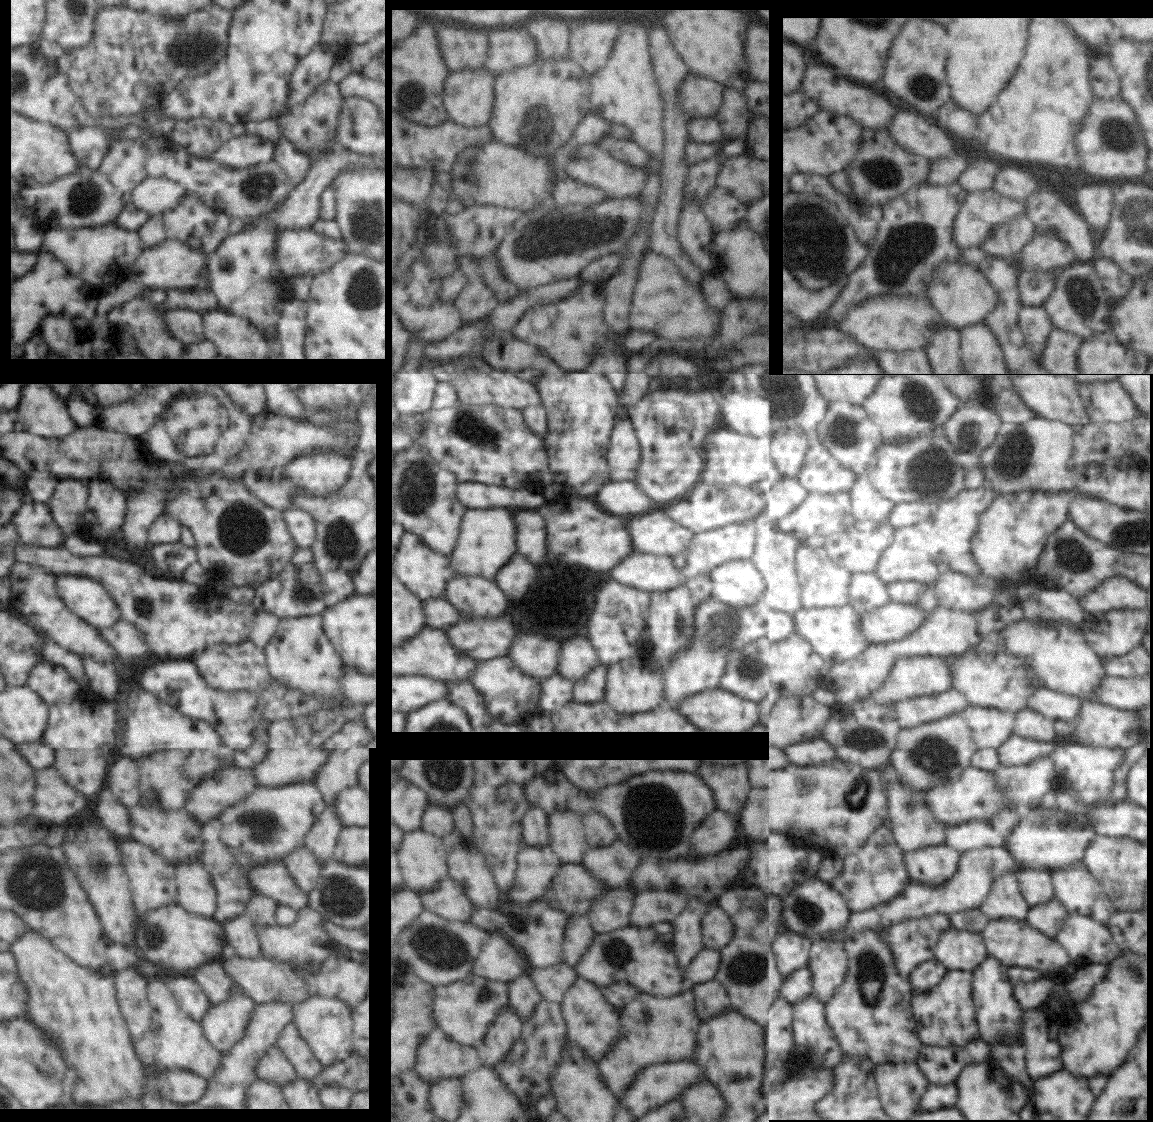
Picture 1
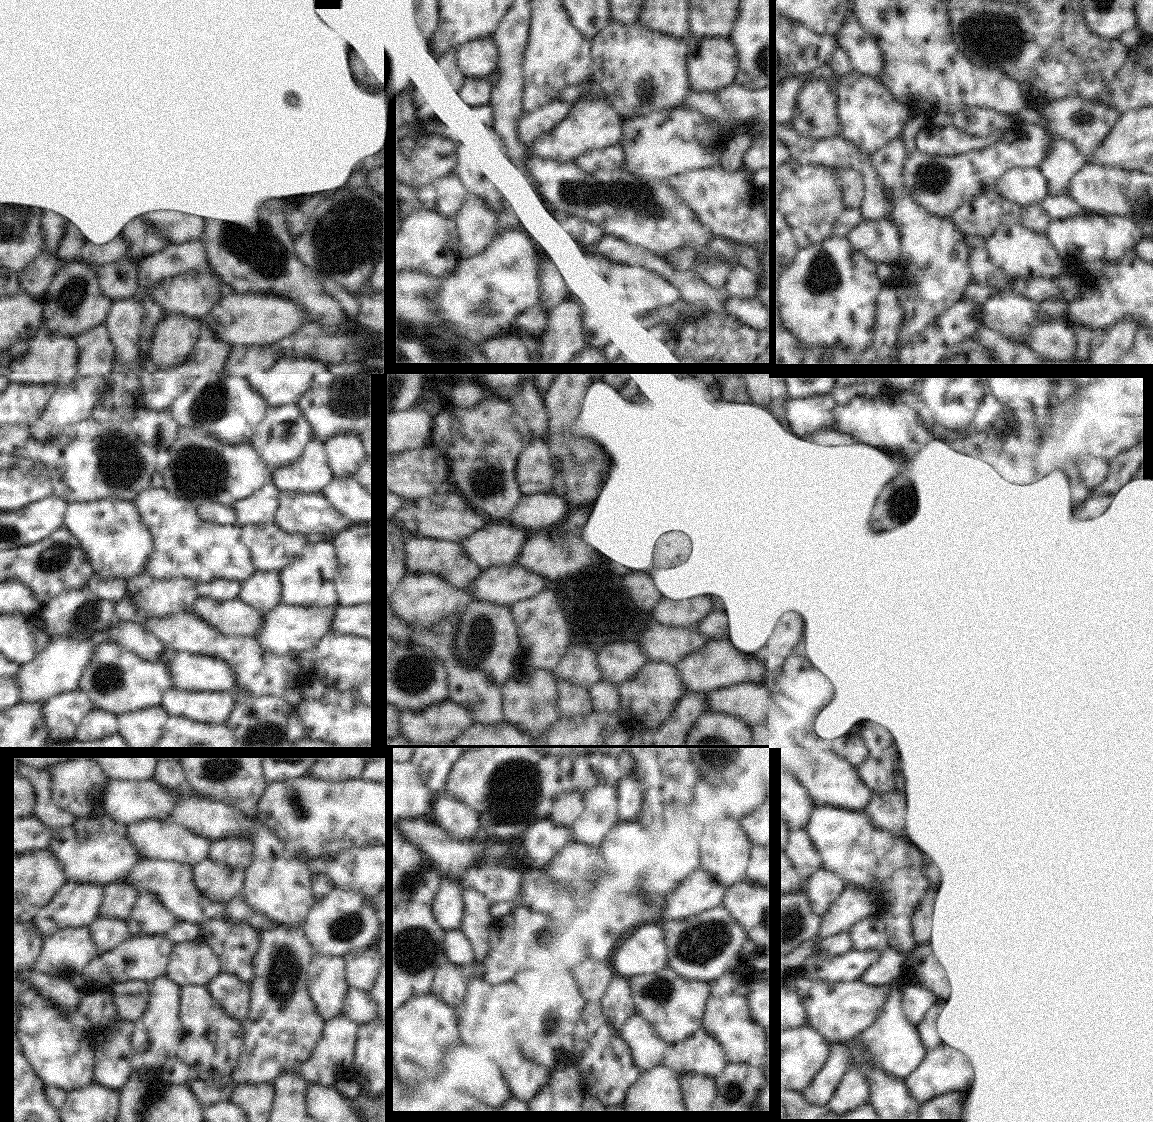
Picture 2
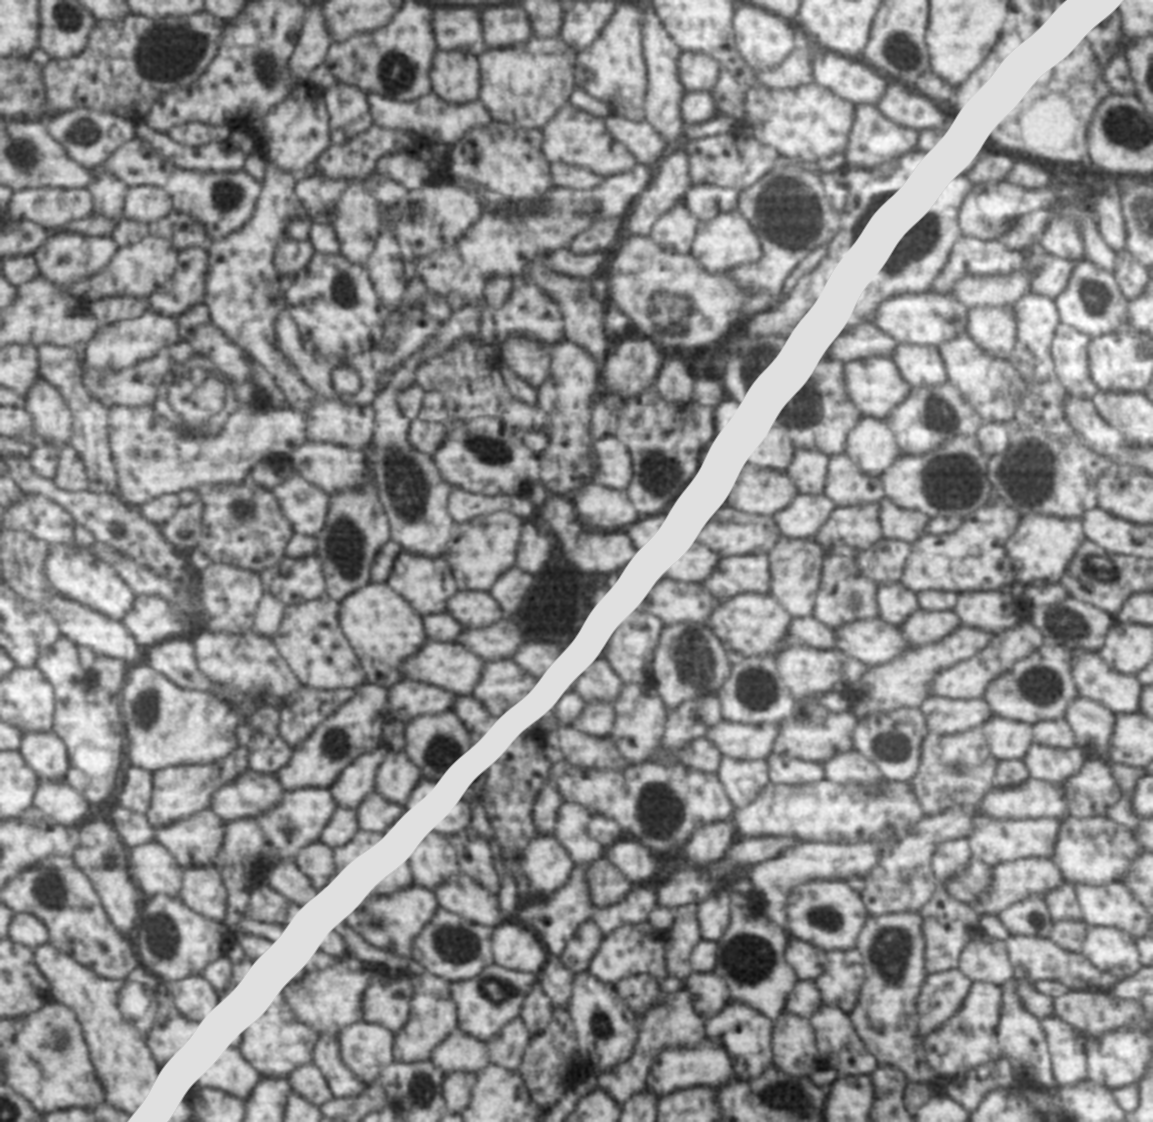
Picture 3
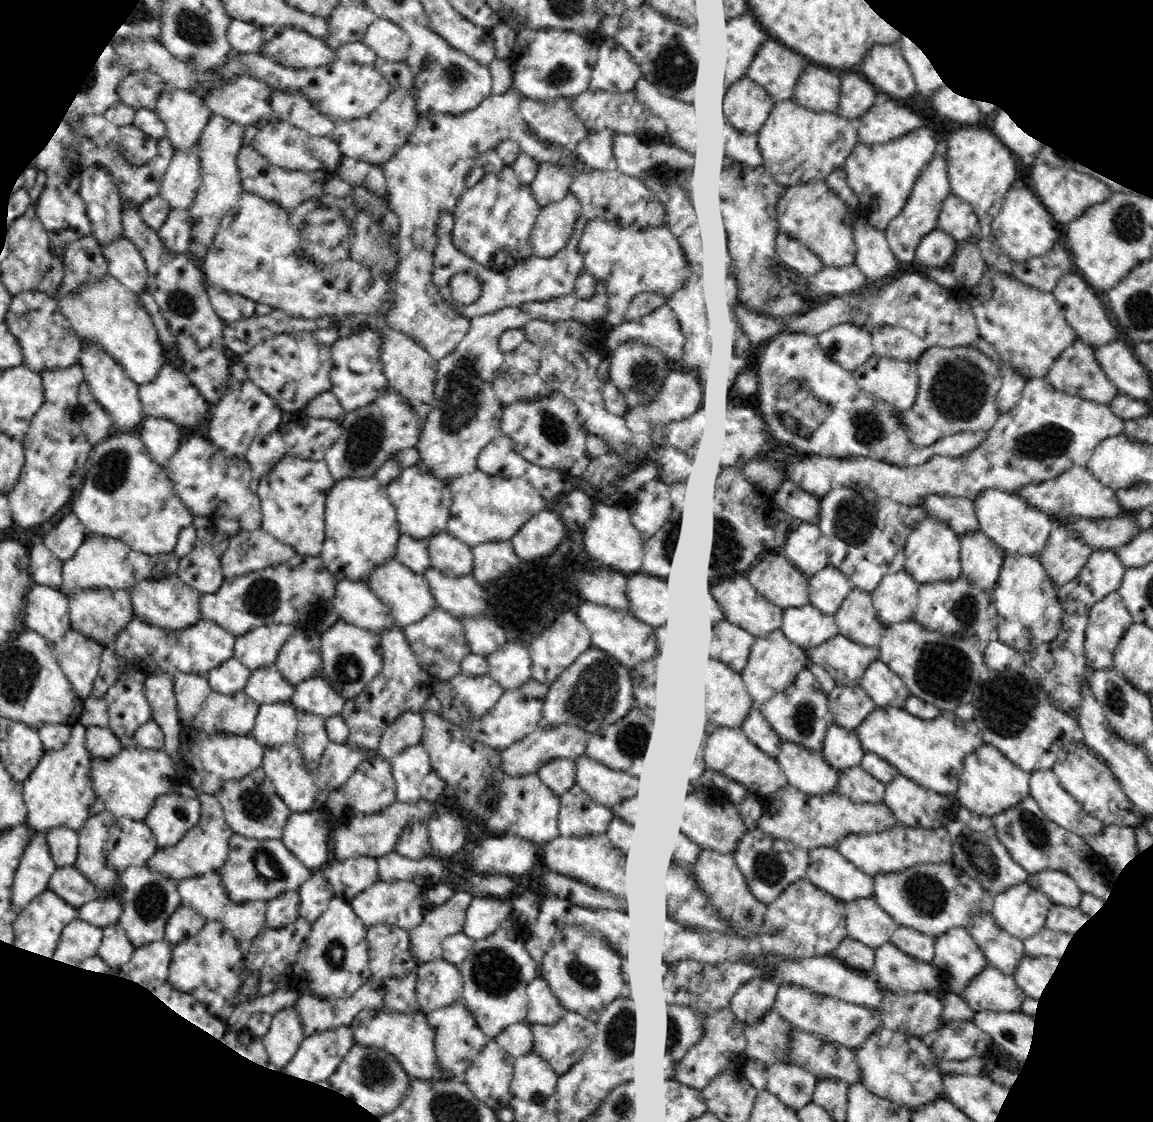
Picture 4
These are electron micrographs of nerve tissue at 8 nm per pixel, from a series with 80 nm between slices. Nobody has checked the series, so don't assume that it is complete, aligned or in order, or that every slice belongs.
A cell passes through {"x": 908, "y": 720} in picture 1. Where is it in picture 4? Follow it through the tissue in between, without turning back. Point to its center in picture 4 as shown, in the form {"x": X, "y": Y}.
{"x": 828, "y": 870}

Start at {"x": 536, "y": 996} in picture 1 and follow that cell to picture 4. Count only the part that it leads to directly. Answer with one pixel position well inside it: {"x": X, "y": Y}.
{"x": 284, "y": 910}

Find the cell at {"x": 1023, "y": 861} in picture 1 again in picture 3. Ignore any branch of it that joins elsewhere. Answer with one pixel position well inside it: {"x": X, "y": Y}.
{"x": 1090, "y": 851}

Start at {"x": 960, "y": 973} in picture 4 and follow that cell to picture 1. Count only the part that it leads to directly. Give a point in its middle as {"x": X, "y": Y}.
{"x": 1063, "y": 710}

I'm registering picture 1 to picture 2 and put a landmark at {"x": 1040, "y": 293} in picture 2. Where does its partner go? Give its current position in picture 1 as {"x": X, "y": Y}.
{"x": 145, "y": 304}

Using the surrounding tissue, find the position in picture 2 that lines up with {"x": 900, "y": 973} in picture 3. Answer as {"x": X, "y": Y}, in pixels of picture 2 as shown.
{"x": 273, "y": 978}

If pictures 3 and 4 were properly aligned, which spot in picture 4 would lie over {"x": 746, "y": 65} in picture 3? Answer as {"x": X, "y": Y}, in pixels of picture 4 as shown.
{"x": 994, "y": 239}

